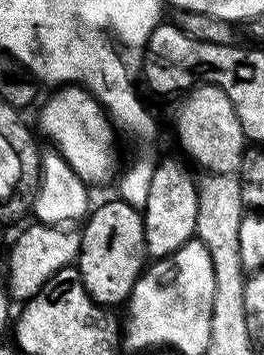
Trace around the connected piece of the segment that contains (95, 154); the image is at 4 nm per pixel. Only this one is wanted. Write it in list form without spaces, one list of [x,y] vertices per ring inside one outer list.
[[[63,86],[55,92],[47,101],[42,101],[43,109],[39,112],[39,124],[43,127],[43,132],[52,140],[54,147],[63,156],[65,162],[72,167],[72,170],[88,185],[103,184],[111,176],[111,171],[115,168],[115,156],[111,153],[111,132],[113,125],[108,114],[101,107],[100,103],[80,86]]]

